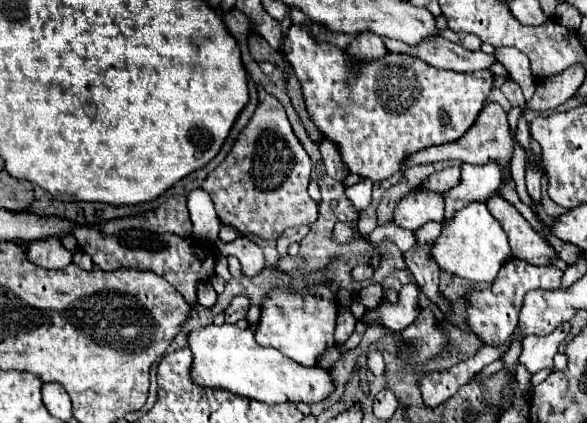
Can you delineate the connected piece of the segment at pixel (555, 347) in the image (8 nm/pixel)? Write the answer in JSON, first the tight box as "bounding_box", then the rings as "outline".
{"bounding_box":[519,323,571,373],"outline":[[[563,323],[557,325],[553,333],[549,335],[527,335],[523,339],[523,353],[519,357],[519,361],[527,367],[529,373],[537,373],[541,369],[549,369],[553,367],[553,357],[559,351],[559,345],[569,337],[571,331],[571,323]]]}

